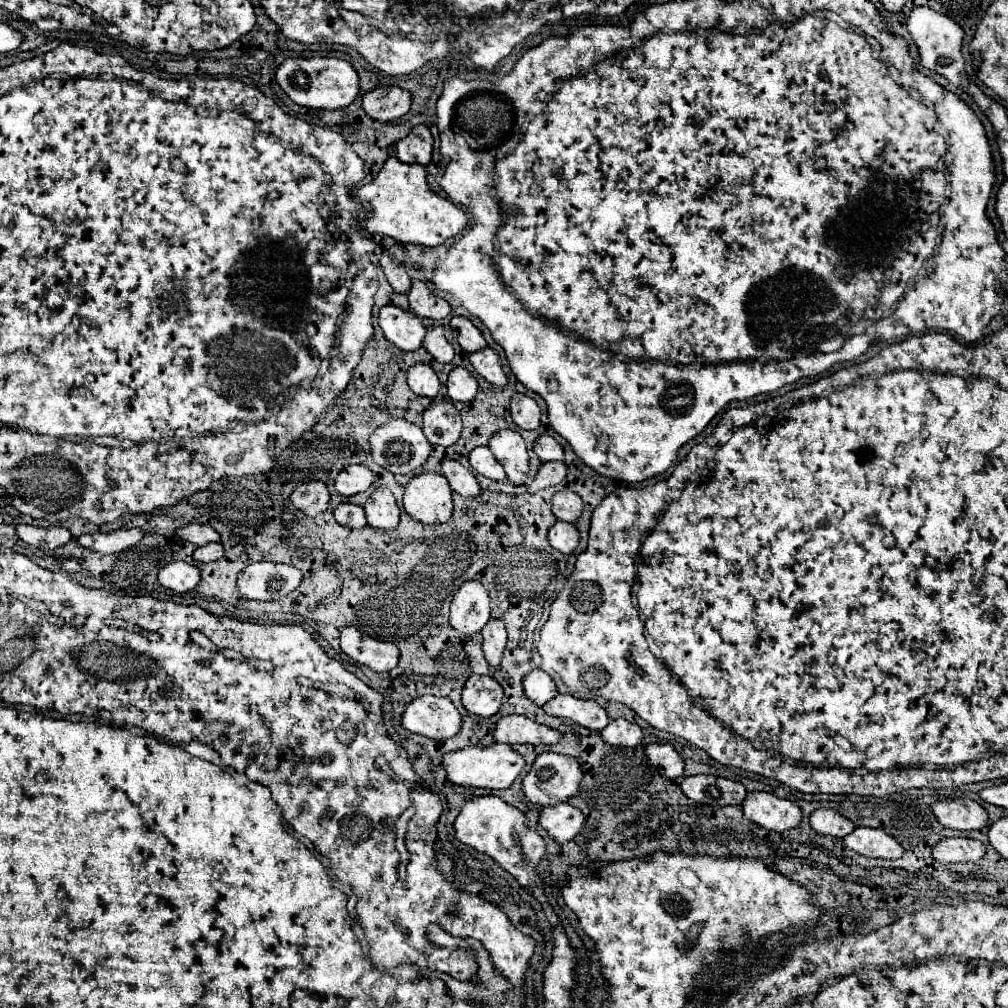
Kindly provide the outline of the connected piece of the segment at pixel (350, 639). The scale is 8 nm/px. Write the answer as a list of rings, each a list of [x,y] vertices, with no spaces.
[[[354,626],[342,628],[340,648],[356,662],[372,668],[374,672],[390,672],[398,664],[398,648],[392,642],[380,642],[360,634]]]

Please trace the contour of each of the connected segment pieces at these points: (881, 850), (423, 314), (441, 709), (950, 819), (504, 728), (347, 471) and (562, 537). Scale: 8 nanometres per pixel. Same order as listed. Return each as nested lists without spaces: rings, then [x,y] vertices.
[[[856,828],[844,836],[844,844],[854,852],[872,858],[895,860],[904,854],[904,848],[880,828]]]
[[[416,280],[412,284],[412,290],[410,290],[408,298],[410,298],[410,310],[420,318],[442,320],[450,314],[450,304],[444,298],[434,296],[430,292],[430,288],[420,280]]]
[[[420,696],[406,706],[402,714],[402,726],[434,740],[448,740],[458,734],[462,716],[448,698]]]
[[[968,798],[934,802],[932,812],[942,826],[952,830],[980,830],[988,826],[986,810]]]
[[[502,716],[494,730],[494,740],[504,744],[556,744],[560,740],[560,732],[548,726],[542,726],[526,716]]]
[[[352,464],[352,466],[346,466],[336,482],[334,482],[334,488],[340,496],[344,498],[350,498],[354,494],[362,494],[370,488],[370,484],[374,482],[374,474],[372,470],[368,470],[366,466],[358,466],[358,464]]]
[[[556,522],[550,532],[548,532],[548,540],[550,540],[550,546],[562,554],[572,554],[578,546],[578,530],[574,524],[566,524],[566,522]]]

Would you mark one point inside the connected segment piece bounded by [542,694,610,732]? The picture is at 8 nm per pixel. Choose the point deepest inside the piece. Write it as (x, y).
(586, 713)

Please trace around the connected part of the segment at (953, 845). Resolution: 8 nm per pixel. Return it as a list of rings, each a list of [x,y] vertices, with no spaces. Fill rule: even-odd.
[[[944,838],[932,848],[932,856],[942,864],[976,862],[984,856],[984,852],[984,844],[970,838]]]

